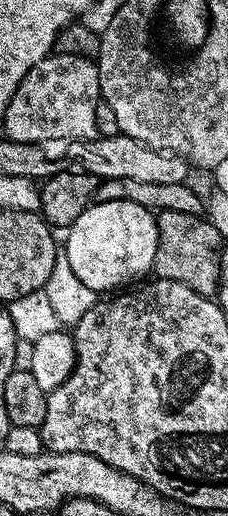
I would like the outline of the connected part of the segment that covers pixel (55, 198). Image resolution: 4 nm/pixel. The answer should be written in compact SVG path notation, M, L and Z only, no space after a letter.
M64 171L57 173L42 182L39 189L39 211L42 218L55 229L68 229L92 203L93 193L96 202L108 203L110 201L128 201L138 203L150 209L163 211L182 211L192 215L201 215L201 199L189 188L188 182L179 185L147 185L139 181L127 181L126 179L102 179L98 180L96 175L83 174L81 171Z

